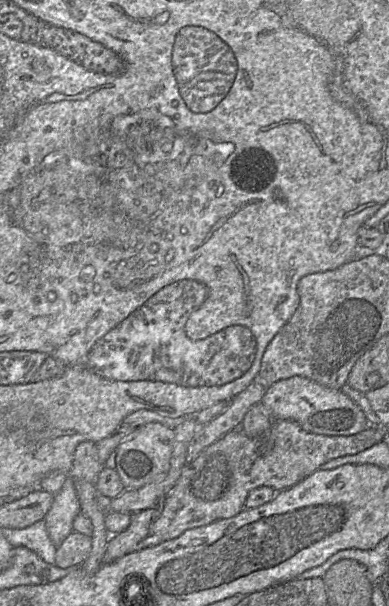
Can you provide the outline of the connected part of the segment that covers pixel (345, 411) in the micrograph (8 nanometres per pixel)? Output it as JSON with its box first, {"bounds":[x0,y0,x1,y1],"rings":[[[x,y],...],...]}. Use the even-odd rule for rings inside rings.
{"bounds":[260,376,369,436],"rings":[[[293,376],[273,383],[267,388],[260,403],[270,409],[276,419],[292,420],[310,433],[349,436],[369,427],[369,422],[361,408],[341,390],[326,388],[301,376]]]}

